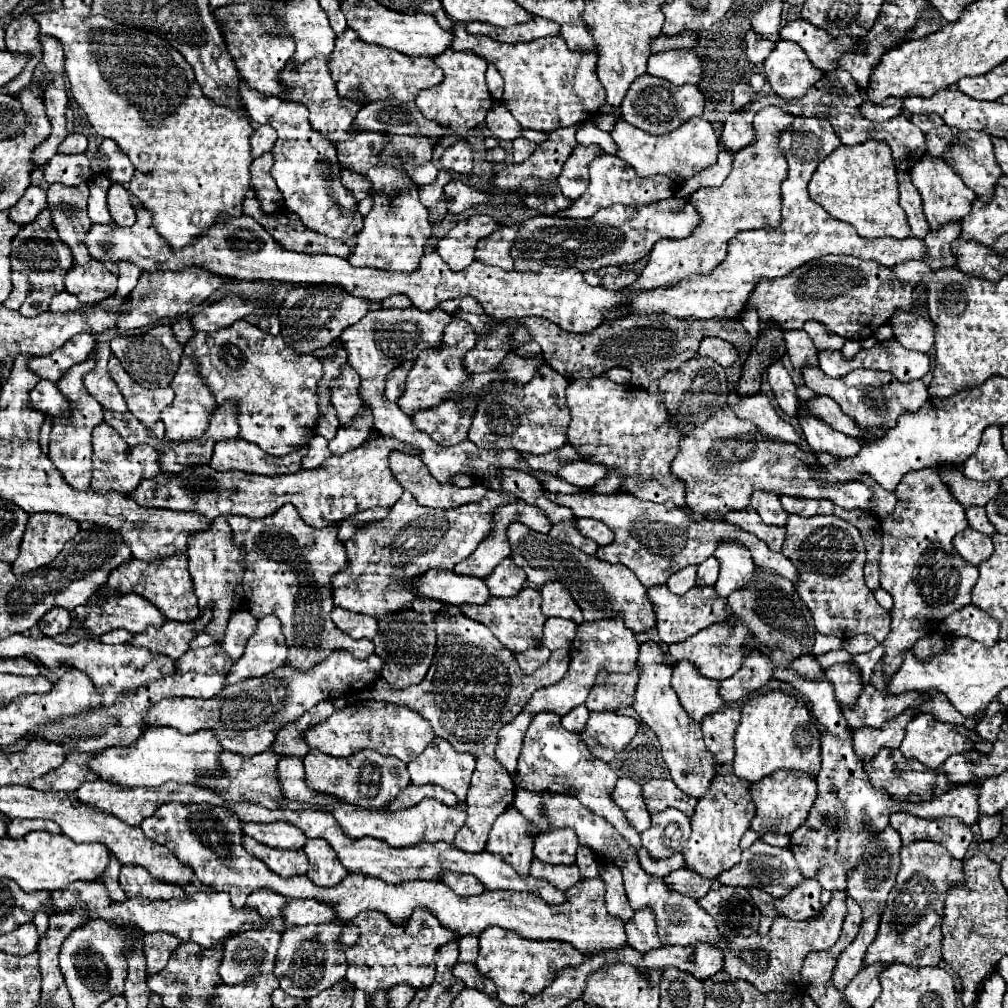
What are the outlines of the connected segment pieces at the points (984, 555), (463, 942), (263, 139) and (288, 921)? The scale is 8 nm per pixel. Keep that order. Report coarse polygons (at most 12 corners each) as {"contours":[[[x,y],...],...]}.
{"contours":[[[967,527],[957,533],[957,553],[979,565],[993,553],[991,537]],[[459,937],[459,961],[473,963],[479,953],[477,937]],[[259,125],[251,137],[251,155],[271,151],[277,133],[271,125]],[[287,901],[285,927],[333,921],[333,909],[319,901]]]}

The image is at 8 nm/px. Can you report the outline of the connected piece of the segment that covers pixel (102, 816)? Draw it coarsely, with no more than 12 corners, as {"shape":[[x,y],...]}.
{"shape":[[15,785],[15,817],[51,819],[77,843],[101,843],[185,887],[193,877],[165,845],[73,793]]}

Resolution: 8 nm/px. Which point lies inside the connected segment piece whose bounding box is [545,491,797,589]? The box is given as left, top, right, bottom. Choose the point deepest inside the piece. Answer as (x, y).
(654, 540)

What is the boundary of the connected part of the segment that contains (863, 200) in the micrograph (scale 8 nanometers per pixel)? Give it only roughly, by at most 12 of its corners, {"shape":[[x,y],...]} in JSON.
{"shape":[[881,141],[841,145],[809,197],[865,239],[909,237]]}

